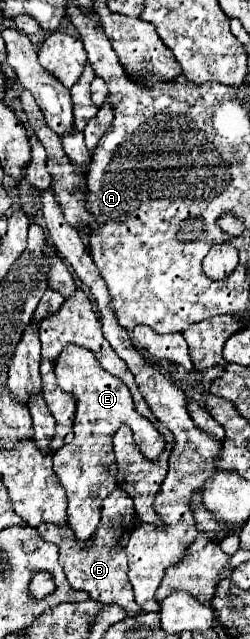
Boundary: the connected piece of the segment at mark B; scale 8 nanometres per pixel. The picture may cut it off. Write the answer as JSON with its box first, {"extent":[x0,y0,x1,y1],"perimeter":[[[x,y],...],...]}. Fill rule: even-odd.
{"extent":[37,490,141,616],"perimeter":[[[113,490],[101,506],[101,524],[89,542],[79,542],[71,528],[59,528],[55,524],[37,526],[40,536],[59,548],[59,564],[73,590],[85,590],[93,600],[103,604],[119,604],[129,616],[137,616],[141,610],[133,600],[133,588],[127,580],[127,556],[123,546],[133,532],[133,500],[123,490]]]}

